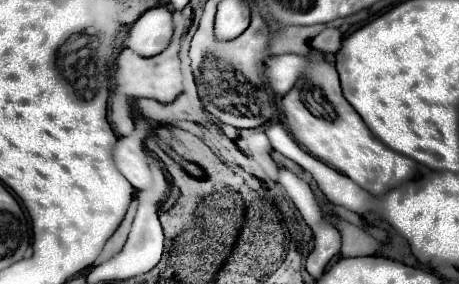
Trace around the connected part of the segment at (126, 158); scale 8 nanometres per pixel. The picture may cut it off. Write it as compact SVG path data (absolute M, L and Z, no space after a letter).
M120 137L114 147L114 161L118 171L132 183L134 189L150 187L150 167L132 137Z

